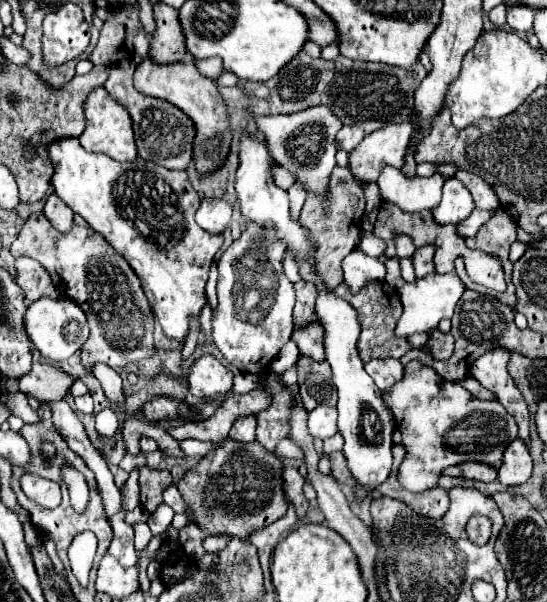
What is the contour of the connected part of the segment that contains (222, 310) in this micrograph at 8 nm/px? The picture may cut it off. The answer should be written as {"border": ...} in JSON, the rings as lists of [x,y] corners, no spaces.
{"border":[[[247,224],[247,230],[235,240],[219,258],[219,280],[217,280],[217,308],[213,312],[213,342],[225,356],[225,360],[245,374],[265,376],[273,358],[279,354],[283,344],[291,338],[293,332],[293,304],[295,290],[293,284],[285,278],[281,260],[283,260],[283,244],[271,236],[271,232]]]}

